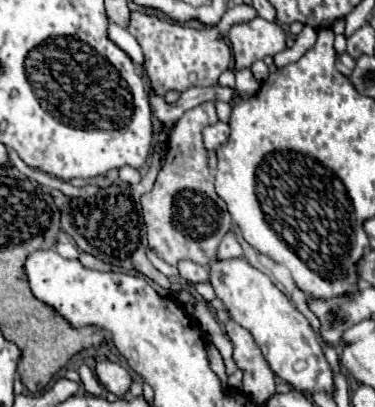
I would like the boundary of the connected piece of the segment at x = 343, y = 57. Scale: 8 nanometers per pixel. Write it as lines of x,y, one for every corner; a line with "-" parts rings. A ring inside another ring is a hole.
343,52
343,54
337,54
337,70
343,74
343,76
349,76
353,72
353,66
355,66
355,60

